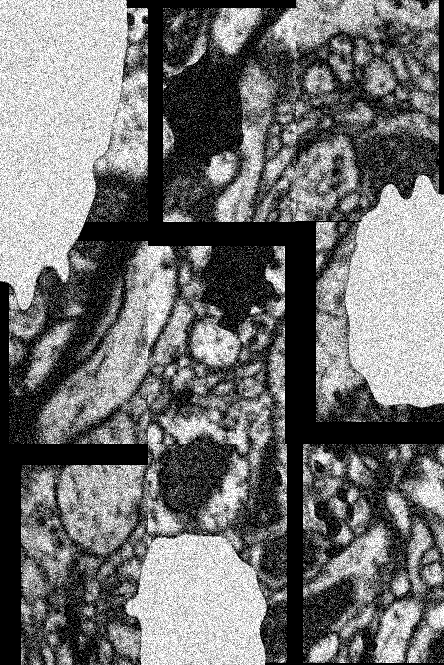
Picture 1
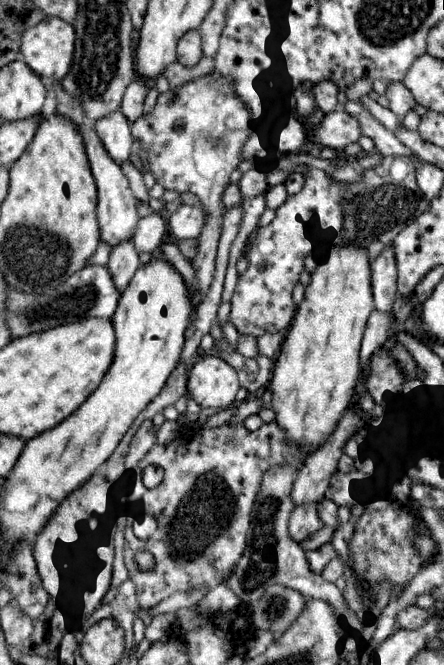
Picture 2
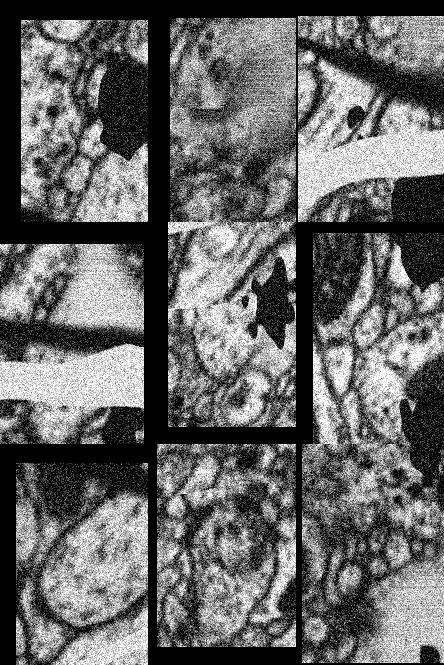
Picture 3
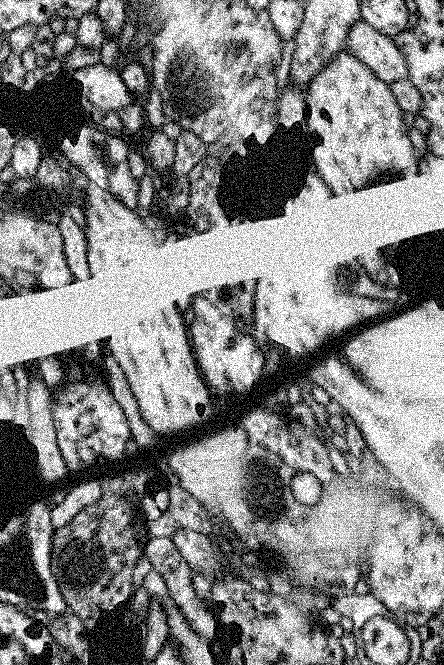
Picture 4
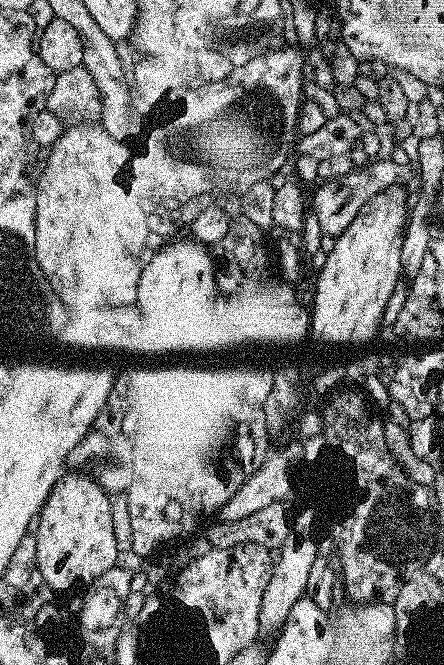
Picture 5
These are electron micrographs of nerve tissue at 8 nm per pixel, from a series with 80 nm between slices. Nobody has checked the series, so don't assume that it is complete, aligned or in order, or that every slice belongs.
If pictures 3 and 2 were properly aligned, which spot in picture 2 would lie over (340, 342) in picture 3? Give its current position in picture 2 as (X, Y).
(110, 108)

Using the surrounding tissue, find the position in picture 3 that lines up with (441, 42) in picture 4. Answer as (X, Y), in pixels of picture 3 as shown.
(56, 111)

